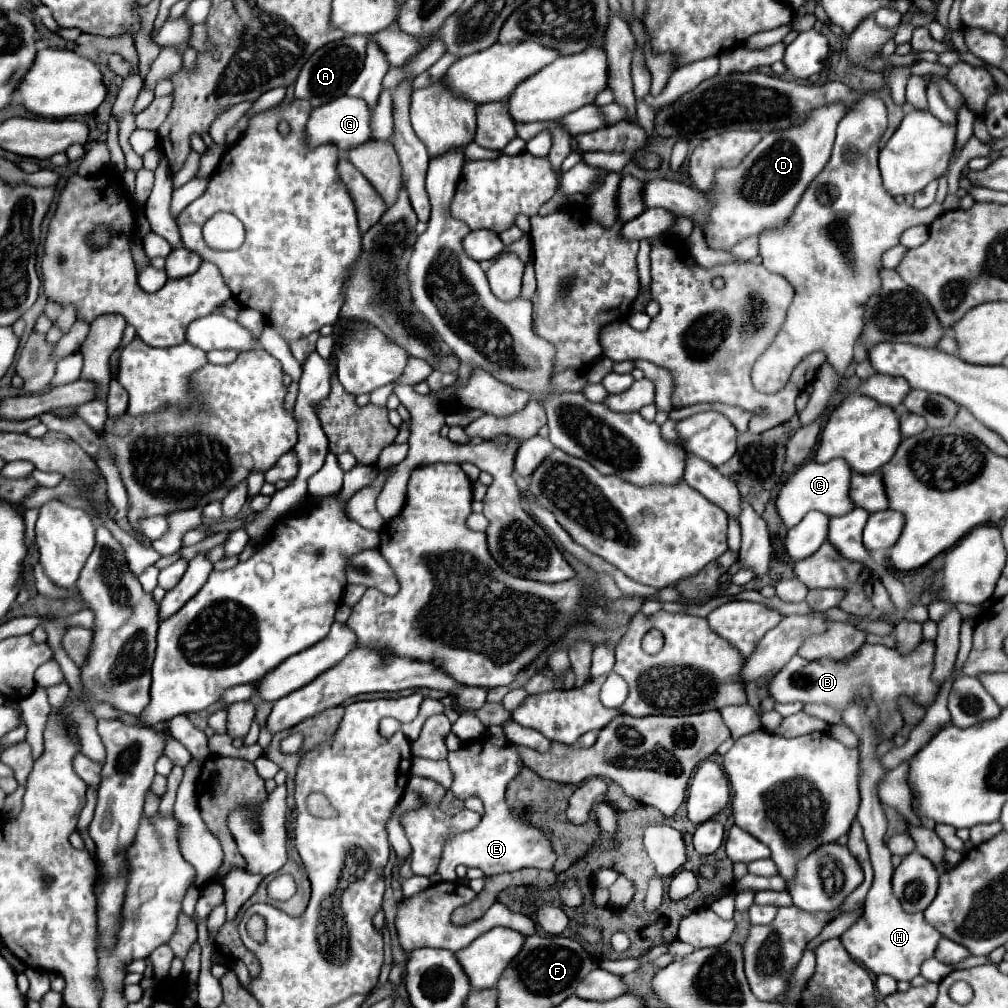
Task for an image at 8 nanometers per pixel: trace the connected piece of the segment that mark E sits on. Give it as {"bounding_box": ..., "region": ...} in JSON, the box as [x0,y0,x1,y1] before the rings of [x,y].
{"bounding_box":[438,741,556,881],"region":[[[472,741],[462,745],[458,751],[448,753],[446,761],[450,763],[453,773],[453,781],[450,790],[460,800],[478,795],[484,803],[484,817],[478,823],[478,827],[470,831],[450,833],[442,851],[442,859],[438,865],[438,873],[444,881],[454,881],[454,869],[456,865],[466,867],[480,867],[486,875],[498,875],[506,871],[518,871],[524,867],[538,867],[538,869],[552,869],[556,855],[550,849],[548,839],[538,831],[528,827],[526,823],[518,821],[518,817],[512,817],[512,811],[506,805],[504,791],[506,785],[520,773],[522,759],[514,751],[512,745],[506,745],[502,749],[492,747],[488,741]]]}

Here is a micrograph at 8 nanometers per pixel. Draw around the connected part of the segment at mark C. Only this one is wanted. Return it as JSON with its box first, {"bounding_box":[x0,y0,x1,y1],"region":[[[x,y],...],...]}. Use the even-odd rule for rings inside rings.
{"bounding_box":[776,459,854,529],"region":[[[832,459],[828,463],[814,463],[806,461],[802,463],[794,473],[788,475],[788,479],[780,485],[778,497],[776,497],[776,511],[786,525],[786,529],[798,525],[802,517],[808,511],[820,511],[828,517],[840,517],[854,509],[852,501],[848,501],[848,481],[852,471],[848,469],[848,463],[840,459]]]}

